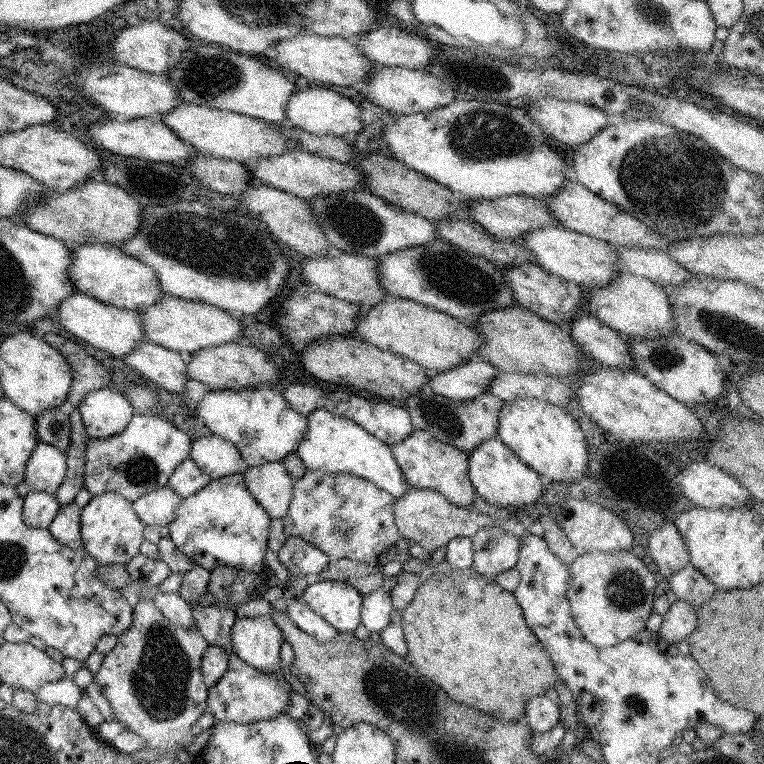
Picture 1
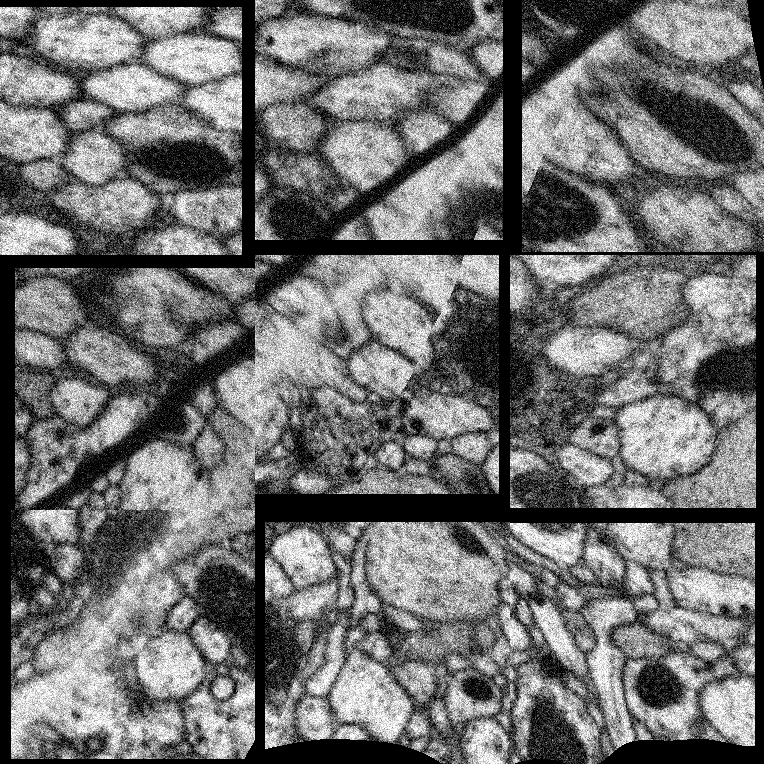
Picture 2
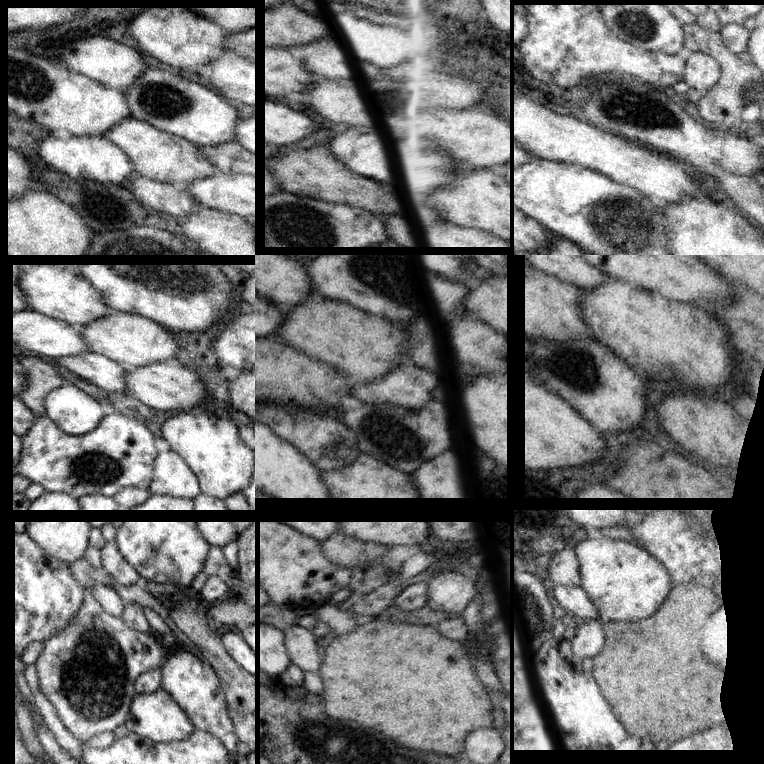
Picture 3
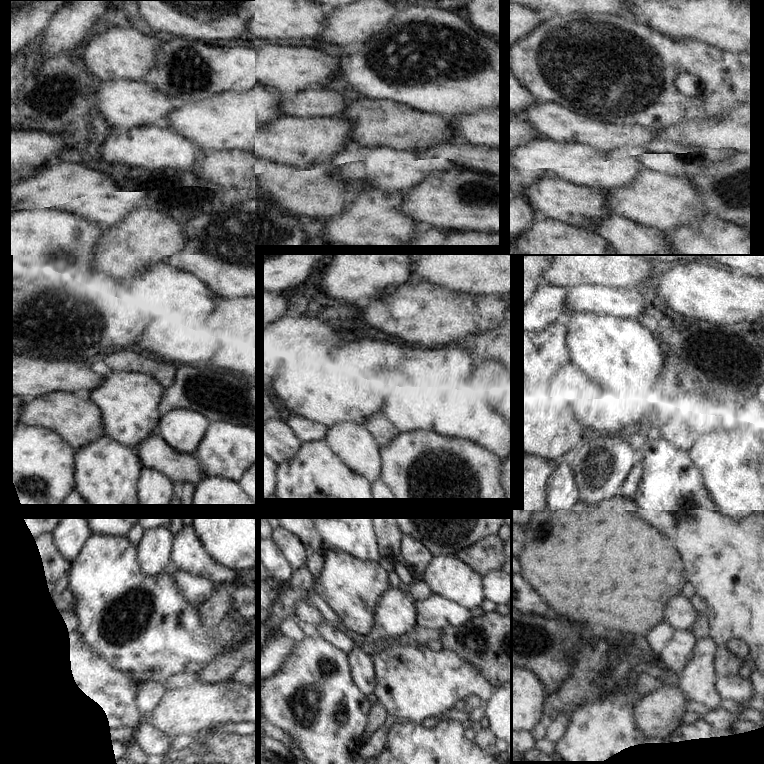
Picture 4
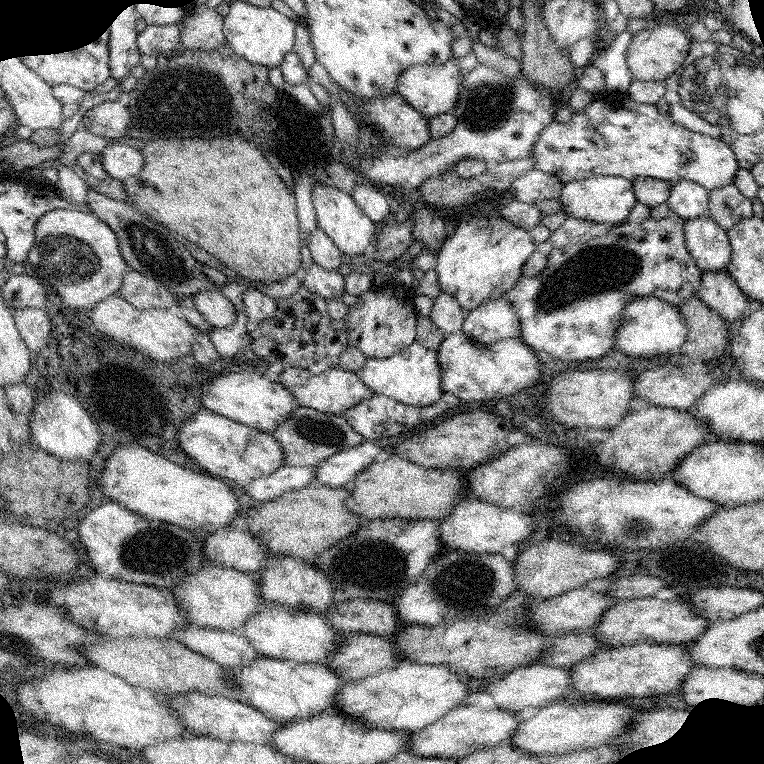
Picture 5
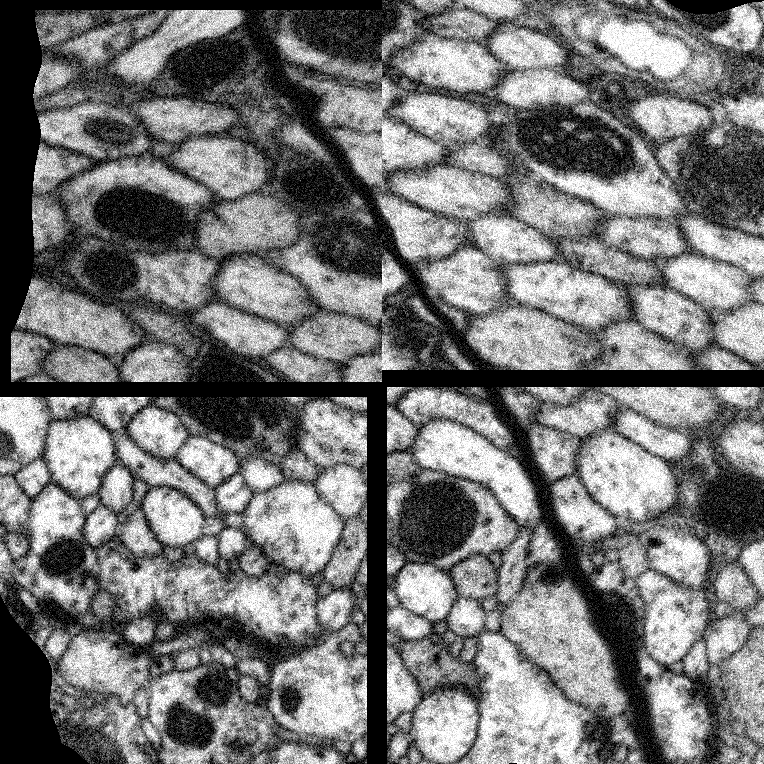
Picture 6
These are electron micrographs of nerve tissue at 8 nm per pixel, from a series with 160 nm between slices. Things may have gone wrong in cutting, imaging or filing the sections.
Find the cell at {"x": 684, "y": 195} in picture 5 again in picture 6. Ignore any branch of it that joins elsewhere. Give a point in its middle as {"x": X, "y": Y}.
{"x": 101, "y": 526}

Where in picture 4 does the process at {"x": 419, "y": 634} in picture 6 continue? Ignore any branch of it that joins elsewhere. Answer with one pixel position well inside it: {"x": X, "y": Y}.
{"x": 441, "y": 612}

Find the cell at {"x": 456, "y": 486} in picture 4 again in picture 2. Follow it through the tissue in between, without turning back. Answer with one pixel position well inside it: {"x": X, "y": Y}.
{"x": 255, "y": 418}

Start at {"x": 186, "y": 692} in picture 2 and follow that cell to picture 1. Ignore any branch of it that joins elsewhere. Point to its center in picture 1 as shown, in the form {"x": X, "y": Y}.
{"x": 245, "y": 695}

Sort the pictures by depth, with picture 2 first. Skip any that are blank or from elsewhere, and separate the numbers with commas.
2, 5, 3, 1, 4, 6

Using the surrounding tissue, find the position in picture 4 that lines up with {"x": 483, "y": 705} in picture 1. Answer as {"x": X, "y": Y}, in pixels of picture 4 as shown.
{"x": 613, "y": 621}

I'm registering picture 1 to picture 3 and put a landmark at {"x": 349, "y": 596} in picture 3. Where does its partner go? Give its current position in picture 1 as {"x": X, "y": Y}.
{"x": 402, "y": 545}

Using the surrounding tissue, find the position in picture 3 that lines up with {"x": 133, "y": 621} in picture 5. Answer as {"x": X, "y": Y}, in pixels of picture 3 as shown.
{"x": 600, "y": 279}

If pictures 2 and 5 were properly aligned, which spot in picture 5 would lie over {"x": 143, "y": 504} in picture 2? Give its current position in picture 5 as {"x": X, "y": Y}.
{"x": 505, "y": 244}

